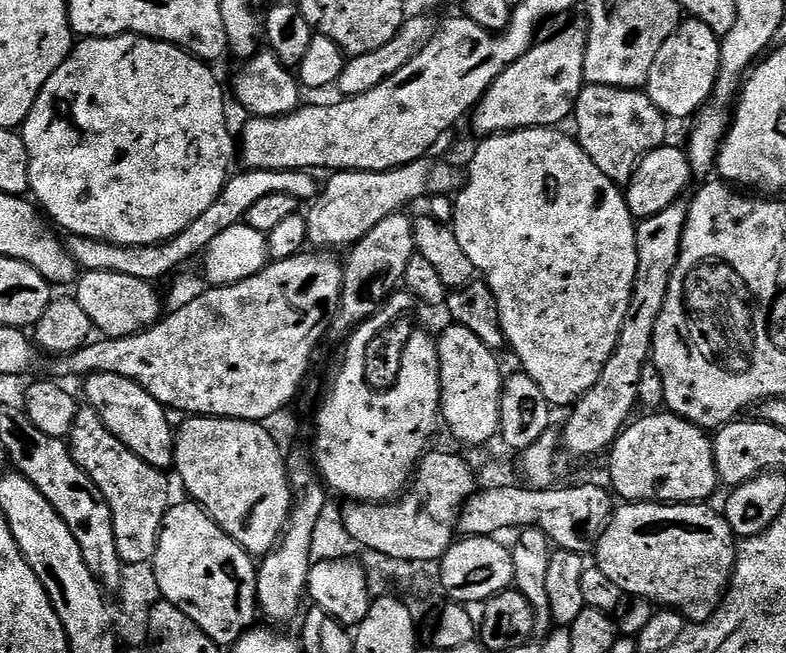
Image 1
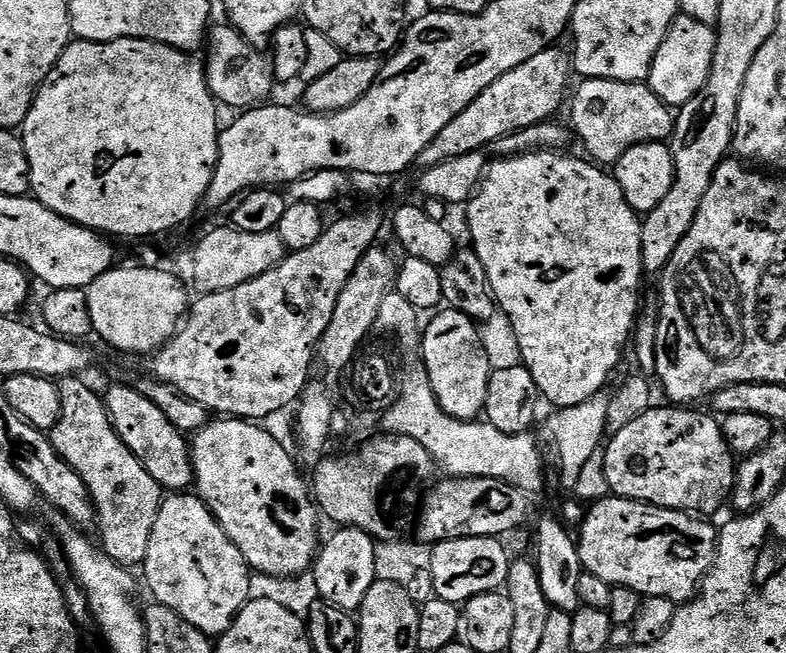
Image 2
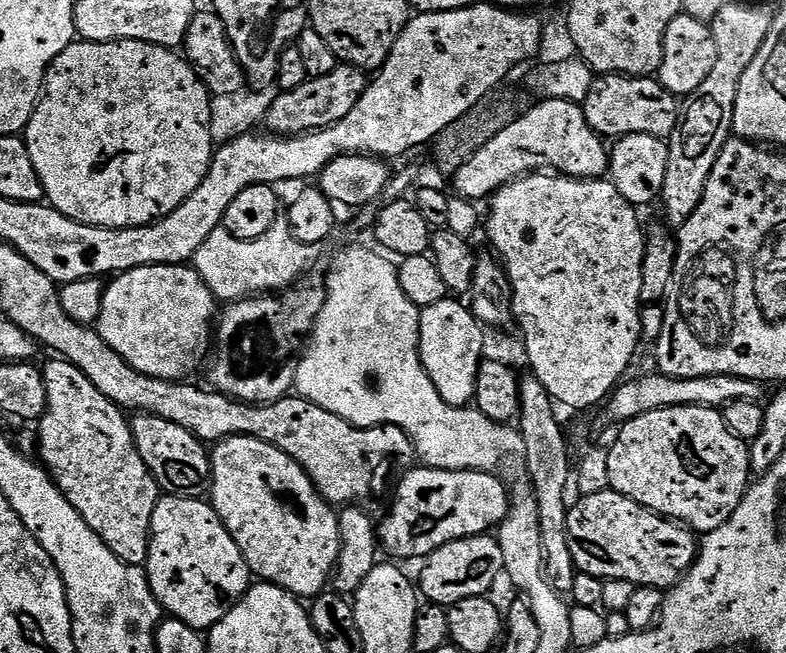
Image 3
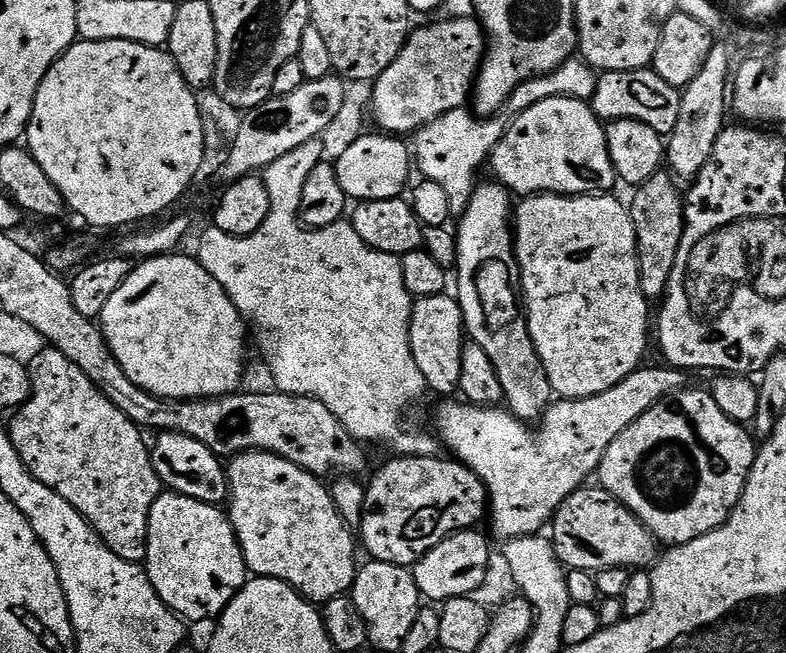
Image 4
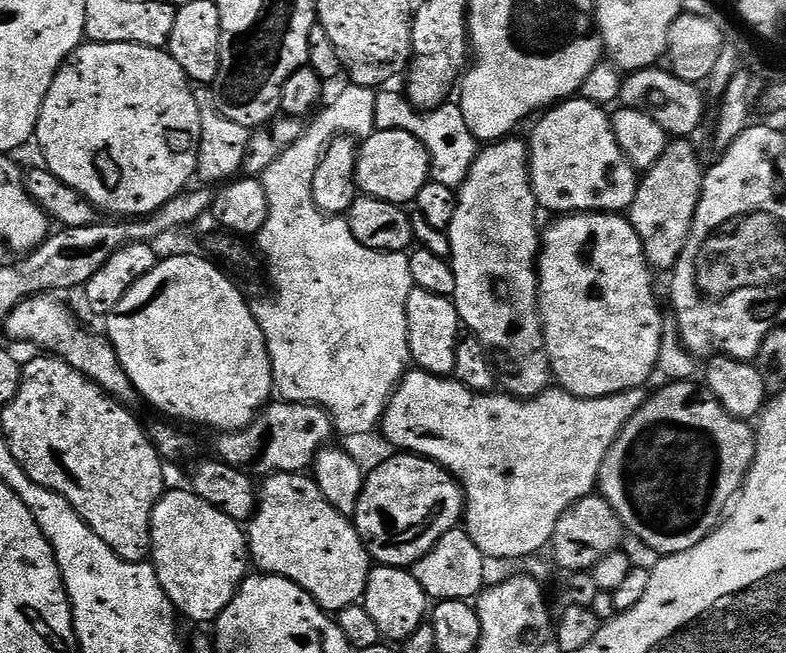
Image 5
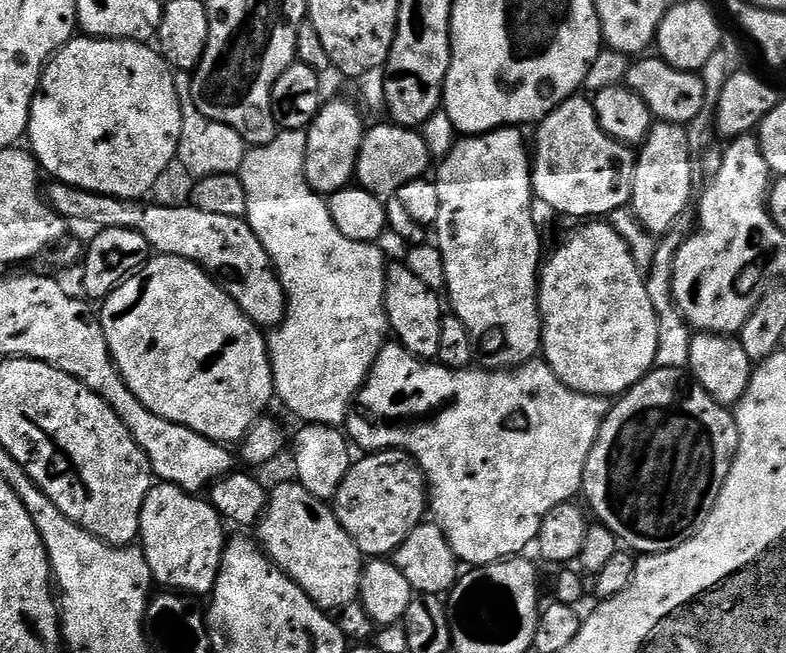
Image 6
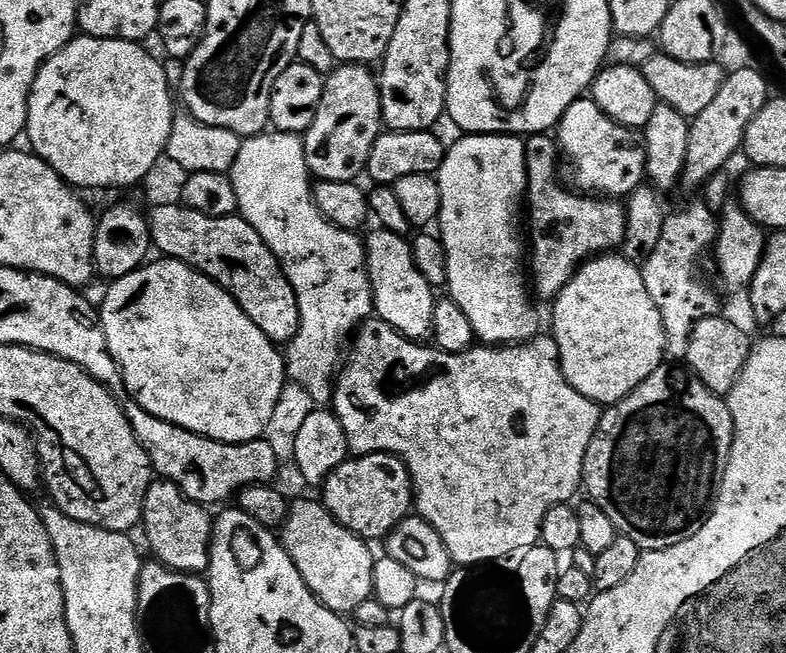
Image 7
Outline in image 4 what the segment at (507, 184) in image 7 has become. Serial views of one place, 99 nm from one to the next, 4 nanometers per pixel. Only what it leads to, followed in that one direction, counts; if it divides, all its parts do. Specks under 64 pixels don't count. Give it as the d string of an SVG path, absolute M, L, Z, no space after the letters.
M477 183L463 216L459 217L460 228L455 229L454 295L460 301L471 343L482 346L490 362L494 362L494 370L498 370L507 411L517 420L536 422L553 403L554 393L530 338L528 317L522 307L514 243L514 200L503 184L491 183Z

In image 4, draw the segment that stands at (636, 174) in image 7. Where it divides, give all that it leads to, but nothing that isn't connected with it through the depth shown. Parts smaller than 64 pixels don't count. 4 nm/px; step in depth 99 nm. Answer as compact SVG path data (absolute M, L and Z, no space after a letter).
M569 96L546 98L530 110L523 112L518 119L508 125L503 138L492 151L490 168L496 171L495 179L517 197L539 196L590 196L608 194L618 184L614 162L608 149L608 134L591 103L575 100Z

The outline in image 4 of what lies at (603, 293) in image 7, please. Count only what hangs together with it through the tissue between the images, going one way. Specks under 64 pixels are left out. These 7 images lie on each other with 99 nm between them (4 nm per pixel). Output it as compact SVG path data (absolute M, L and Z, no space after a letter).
M593 194L590 196L539 196L523 197L514 208L514 243L516 246L516 264L520 268L520 287L522 289L522 307L528 317L530 338L538 350L538 358L550 378L550 386L557 397L565 400L581 400L594 394L618 386L622 378L641 367L644 351L648 348L648 307L650 301L644 296L639 285L639 258L636 249L635 226L627 203L615 200L612 194Z

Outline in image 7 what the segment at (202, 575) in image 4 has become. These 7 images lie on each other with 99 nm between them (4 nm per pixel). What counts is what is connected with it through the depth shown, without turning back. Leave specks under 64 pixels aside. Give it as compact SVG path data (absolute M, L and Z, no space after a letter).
M163 478L148 487L144 503L142 529L148 535L148 544L159 563L165 564L173 572L207 573L212 545L213 517L203 504L195 504L184 495L184 491Z

